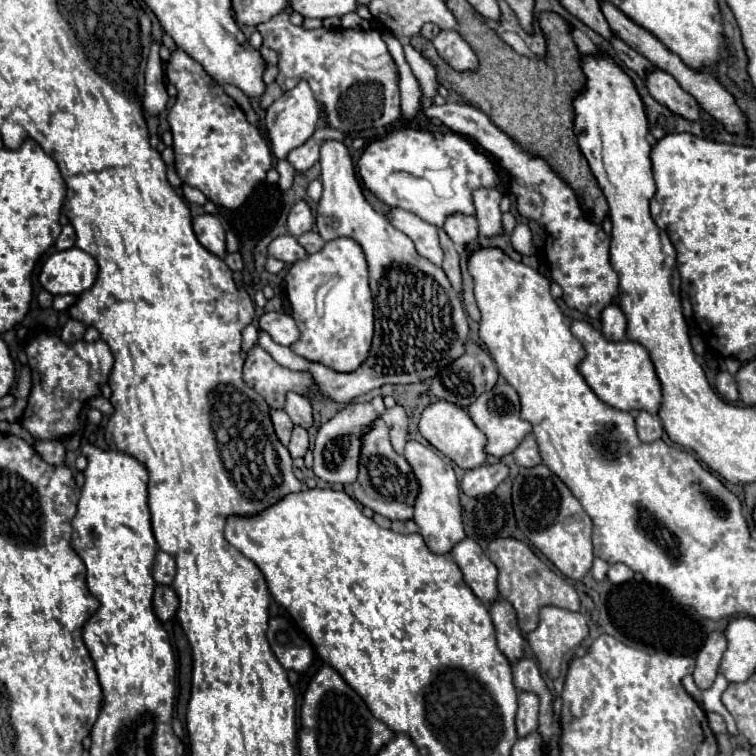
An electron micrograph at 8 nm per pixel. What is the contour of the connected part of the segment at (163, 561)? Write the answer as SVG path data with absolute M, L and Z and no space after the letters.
M158 551L156 561L154 561L154 569L152 569L152 577L158 585L172 585L176 575L176 561L172 555Z

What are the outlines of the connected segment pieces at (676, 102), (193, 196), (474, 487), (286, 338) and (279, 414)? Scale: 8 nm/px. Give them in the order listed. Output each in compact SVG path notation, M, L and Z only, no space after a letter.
M654 67L646 75L646 87L648 87L650 95L660 105L666 105L672 113L678 113L690 121L698 119L700 107L698 107L696 99L690 93L686 93L670 73Z
M182 185L182 191L184 191L184 197L190 201L190 203L198 203L198 205L204 205L206 203L206 197L202 191L190 187L190 185Z
M504 463L496 465L482 465L476 469L466 471L460 489L468 497L478 497L478 495L488 495L492 493L504 479L508 477L508 467Z
M272 311L272 313L264 313L258 319L260 329L264 329L266 333L270 333L270 337L284 347L290 347L292 343L296 343L300 339L300 329L296 325L296 321L282 311Z
M272 411L270 417L272 417L272 423L274 423L278 439L282 441L282 445L288 445L290 435L292 435L292 427L294 427L294 423L288 417L288 413L286 411Z

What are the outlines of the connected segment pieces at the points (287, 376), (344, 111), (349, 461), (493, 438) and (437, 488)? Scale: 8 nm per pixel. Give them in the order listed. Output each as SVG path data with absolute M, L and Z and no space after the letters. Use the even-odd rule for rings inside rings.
M254 345L248 351L244 361L244 383L254 387L266 399L270 409L284 409L288 391L296 391L304 397L318 393L316 383L312 383L312 375L308 375L308 371L292 371L278 365L260 345Z
M286 11L274 15L270 21L258 25L260 35L264 37L264 45L274 49L278 53L278 77L276 81L284 91L298 85L300 79L308 81L314 97L320 105L326 107L326 123L332 129L344 131L344 133L358 133L372 127L386 127L400 119L400 89L398 89L398 67L394 65L392 55L388 53L386 43L382 41L380 33L376 31L352 31L352 29L312 29L306 31L302 27L296 27L290 23L290 17Z
M382 395L374 397L370 403L356 403L350 405L342 411L338 411L338 415L334 415L328 423L324 423L318 429L316 441L314 441L314 467L312 471L316 473L316 477L320 477L326 483L354 483L358 477L358 457L360 457L360 437L368 431L368 427L372 425L372 421L376 417L380 417L384 413L384 401Z
M500 381L496 383L496 387L484 395L480 395L476 399L476 403L472 403L468 407L468 413L472 417L472 421L476 423L476 427L488 437L488 445L486 445L486 451L494 457L504 457L504 455L510 455L520 443L522 439L532 433L532 425L528 421L522 421L520 419L520 399L518 399L518 393L516 389L506 383L506 381Z
M408 441L404 459L410 463L416 481L420 483L420 495L414 503L414 521L420 529L420 535L424 537L426 545L434 553L448 553L458 541L464 539L464 525L462 525L462 509L460 509L460 489L458 479L454 475L452 463L436 453L432 447L426 447L418 441Z

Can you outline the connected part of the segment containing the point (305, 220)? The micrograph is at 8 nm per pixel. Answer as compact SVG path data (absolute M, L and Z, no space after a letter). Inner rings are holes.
M298 201L292 209L290 209L290 215L288 215L288 233L298 237L306 231L310 231L314 227L314 217L312 217L312 211L308 207L306 201Z

